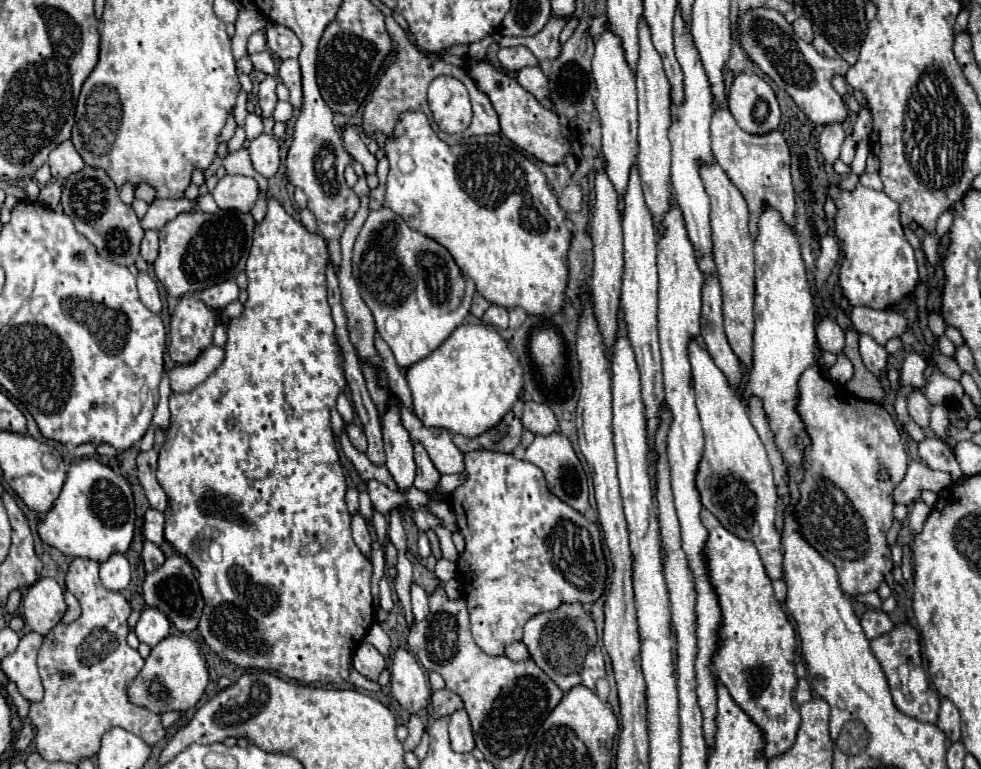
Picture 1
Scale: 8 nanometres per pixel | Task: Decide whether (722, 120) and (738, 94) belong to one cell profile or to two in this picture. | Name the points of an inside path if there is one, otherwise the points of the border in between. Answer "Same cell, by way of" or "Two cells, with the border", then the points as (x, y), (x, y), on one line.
Two cells, with the border (726, 108), (729, 108), (739, 127), (747, 133), (766, 135), (771, 133), (771, 131), (778, 130)

